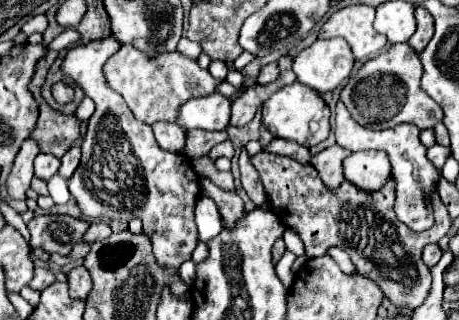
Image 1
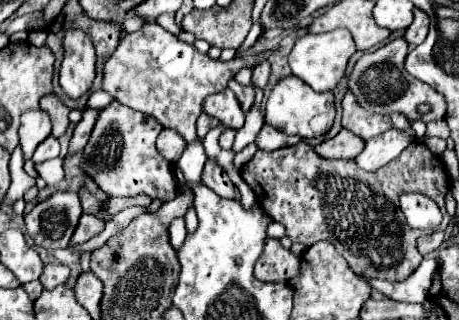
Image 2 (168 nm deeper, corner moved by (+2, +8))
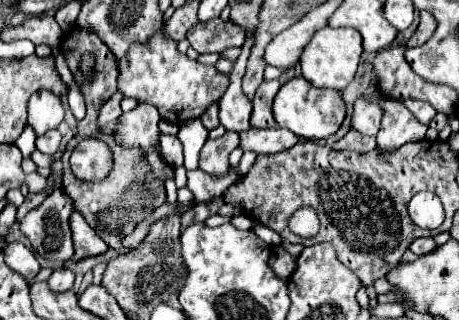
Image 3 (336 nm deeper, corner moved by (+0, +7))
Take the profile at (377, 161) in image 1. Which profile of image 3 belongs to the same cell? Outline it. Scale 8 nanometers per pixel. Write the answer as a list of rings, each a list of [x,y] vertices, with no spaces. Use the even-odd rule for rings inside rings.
[[[376,79],[364,91],[364,99],[368,103],[376,103],[376,105],[380,105],[380,109],[384,109],[382,127],[376,137],[378,149],[392,151],[392,149],[402,147],[404,143],[424,139],[428,127],[422,125],[420,121],[416,121],[416,117],[412,117],[412,113],[406,109],[406,105],[402,101],[392,99],[392,97],[384,97],[384,93],[380,93]]]

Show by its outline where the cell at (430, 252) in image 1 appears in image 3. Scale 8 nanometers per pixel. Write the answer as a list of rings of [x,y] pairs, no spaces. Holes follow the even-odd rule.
[[[421,237],[415,239],[409,246],[410,251],[414,255],[418,255],[418,250],[422,251],[421,253],[432,253],[437,248],[437,244],[434,243],[434,239],[431,237]]]

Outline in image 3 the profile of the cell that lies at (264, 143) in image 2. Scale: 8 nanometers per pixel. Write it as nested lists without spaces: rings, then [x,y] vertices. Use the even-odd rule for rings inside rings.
[[[248,129],[240,133],[240,149],[254,151],[256,155],[272,155],[286,151],[298,143],[298,137],[288,129]]]

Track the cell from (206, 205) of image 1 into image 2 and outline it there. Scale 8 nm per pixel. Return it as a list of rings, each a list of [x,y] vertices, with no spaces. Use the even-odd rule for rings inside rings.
[[[194,142],[194,144],[188,144],[188,148],[184,150],[182,158],[178,160],[178,168],[182,170],[184,174],[184,180],[186,184],[200,184],[200,174],[202,174],[202,168],[204,168],[204,162],[206,162],[206,154],[204,154],[204,148],[200,142]]]

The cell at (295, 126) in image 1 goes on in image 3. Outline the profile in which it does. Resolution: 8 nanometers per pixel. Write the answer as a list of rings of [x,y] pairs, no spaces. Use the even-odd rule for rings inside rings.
[[[294,77],[286,85],[280,87],[276,99],[274,99],[274,119],[280,127],[292,131],[294,135],[308,139],[308,141],[318,141],[318,139],[328,139],[334,135],[342,121],[346,117],[346,105],[340,95],[340,91],[334,89],[320,89],[314,87],[310,81],[304,77]]]

